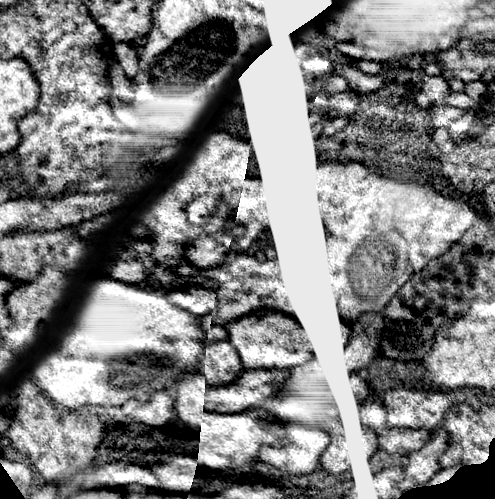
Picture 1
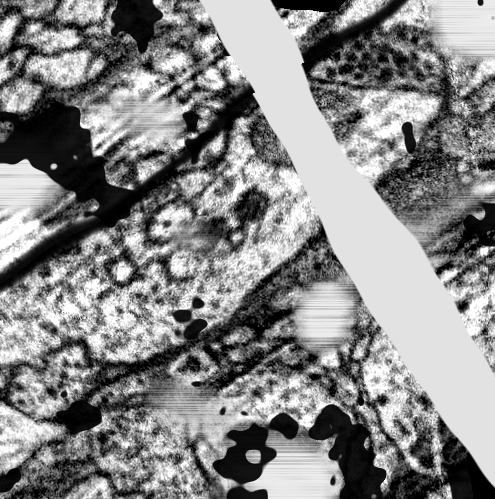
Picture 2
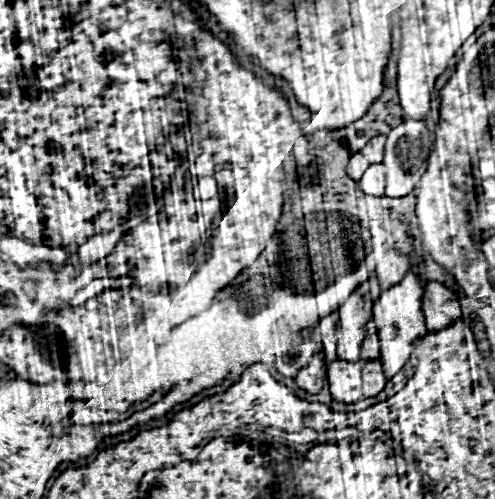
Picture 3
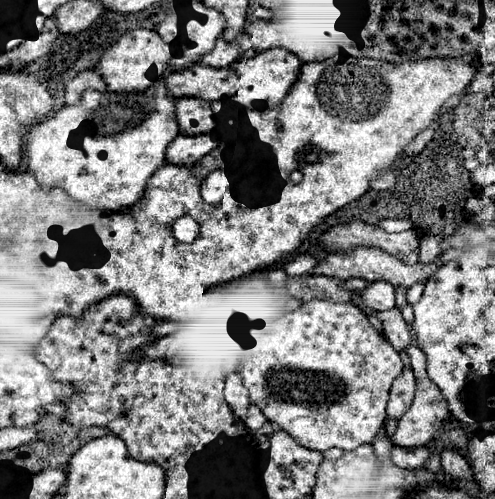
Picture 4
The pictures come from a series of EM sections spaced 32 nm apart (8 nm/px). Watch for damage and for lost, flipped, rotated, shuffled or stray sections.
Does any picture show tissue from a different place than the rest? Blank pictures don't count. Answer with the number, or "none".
3

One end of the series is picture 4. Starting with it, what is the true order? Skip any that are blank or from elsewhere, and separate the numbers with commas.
4, 2, 1

